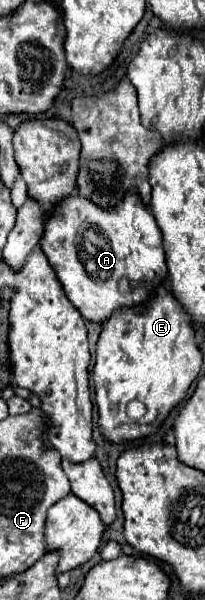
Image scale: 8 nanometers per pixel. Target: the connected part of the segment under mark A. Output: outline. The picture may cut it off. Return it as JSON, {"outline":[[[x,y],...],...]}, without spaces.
{"outline":[[[76,188],[48,212],[40,248],[62,282],[68,300],[92,322],[104,322],[120,306],[144,302],[148,292],[168,276],[160,228],[134,188],[110,208],[98,206]]]}

